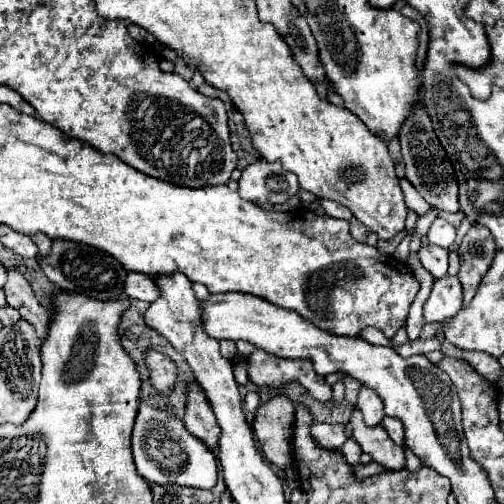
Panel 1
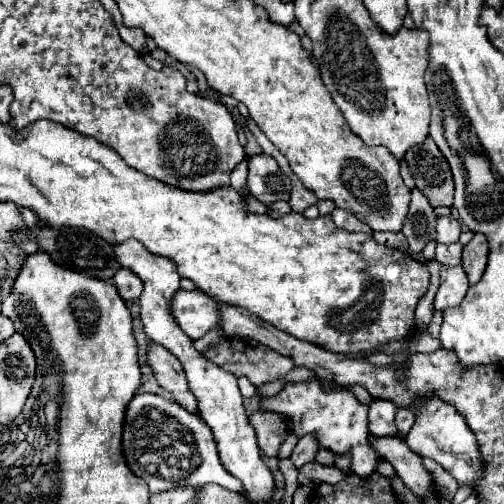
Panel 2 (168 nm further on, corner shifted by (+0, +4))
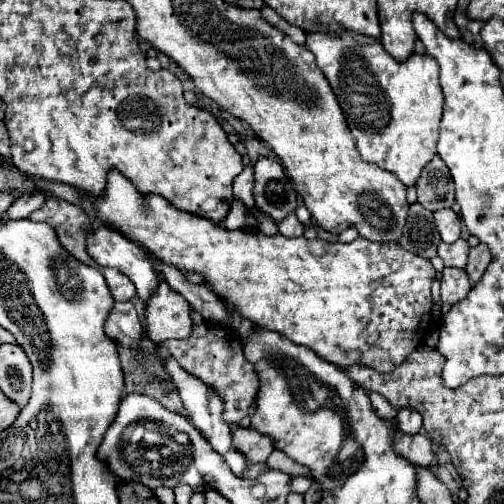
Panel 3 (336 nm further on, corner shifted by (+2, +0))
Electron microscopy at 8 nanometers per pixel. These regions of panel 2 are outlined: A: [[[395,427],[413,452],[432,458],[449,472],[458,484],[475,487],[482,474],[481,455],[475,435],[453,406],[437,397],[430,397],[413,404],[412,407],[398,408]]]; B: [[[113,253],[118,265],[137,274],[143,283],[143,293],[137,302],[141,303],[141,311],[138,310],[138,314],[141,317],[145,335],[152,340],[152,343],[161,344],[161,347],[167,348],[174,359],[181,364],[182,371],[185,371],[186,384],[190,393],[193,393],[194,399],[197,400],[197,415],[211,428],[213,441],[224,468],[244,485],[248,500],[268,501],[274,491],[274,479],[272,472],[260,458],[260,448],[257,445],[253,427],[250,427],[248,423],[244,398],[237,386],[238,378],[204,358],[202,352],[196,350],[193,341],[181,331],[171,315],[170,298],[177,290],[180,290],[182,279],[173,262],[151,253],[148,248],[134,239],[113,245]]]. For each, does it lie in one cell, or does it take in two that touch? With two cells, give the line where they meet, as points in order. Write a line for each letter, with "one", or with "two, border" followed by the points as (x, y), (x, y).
A: two, border (412, 406), (415, 413), (414, 422), (404, 437)
B: one

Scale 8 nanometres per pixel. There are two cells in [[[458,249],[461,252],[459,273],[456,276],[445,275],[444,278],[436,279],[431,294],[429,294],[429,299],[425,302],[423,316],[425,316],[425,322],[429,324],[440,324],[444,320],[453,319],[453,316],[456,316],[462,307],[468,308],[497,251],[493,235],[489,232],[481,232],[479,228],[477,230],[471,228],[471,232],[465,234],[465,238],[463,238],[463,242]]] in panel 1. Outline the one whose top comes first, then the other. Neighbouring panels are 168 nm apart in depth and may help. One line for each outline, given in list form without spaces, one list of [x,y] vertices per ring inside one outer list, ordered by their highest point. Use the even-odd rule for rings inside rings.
[[[471,228],[471,232],[465,234],[458,249],[461,252],[461,267],[456,276],[462,286],[462,307],[468,308],[468,305],[473,301],[473,296],[477,293],[481,280],[493,262],[497,247],[493,235],[489,232]]]
[[[445,275],[444,278],[436,279],[423,308],[425,322],[440,324],[444,320],[453,319],[462,309],[462,303],[462,286],[458,276]]]

